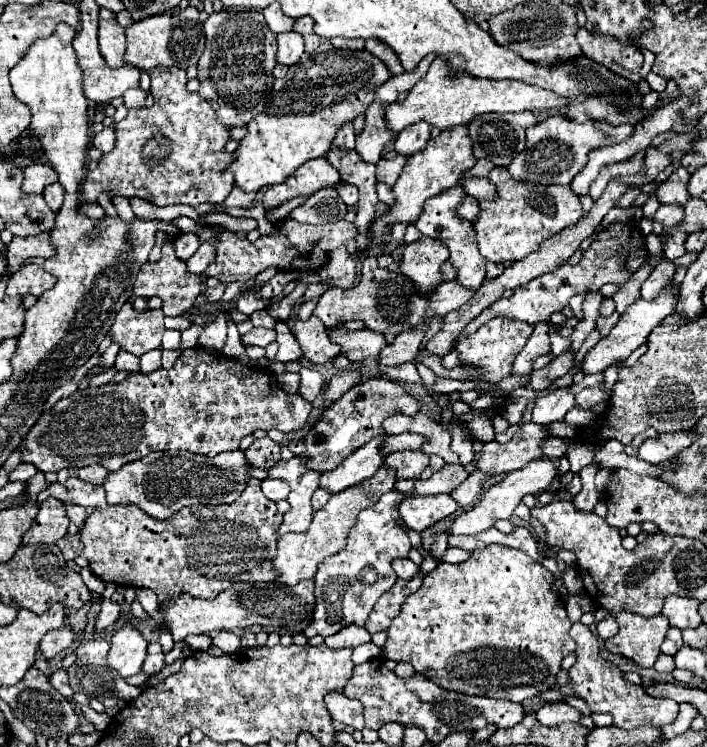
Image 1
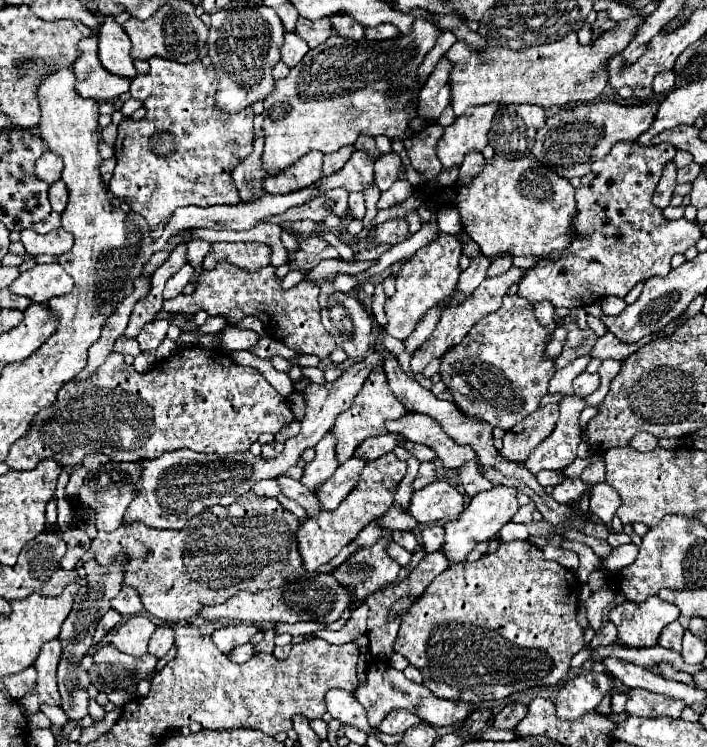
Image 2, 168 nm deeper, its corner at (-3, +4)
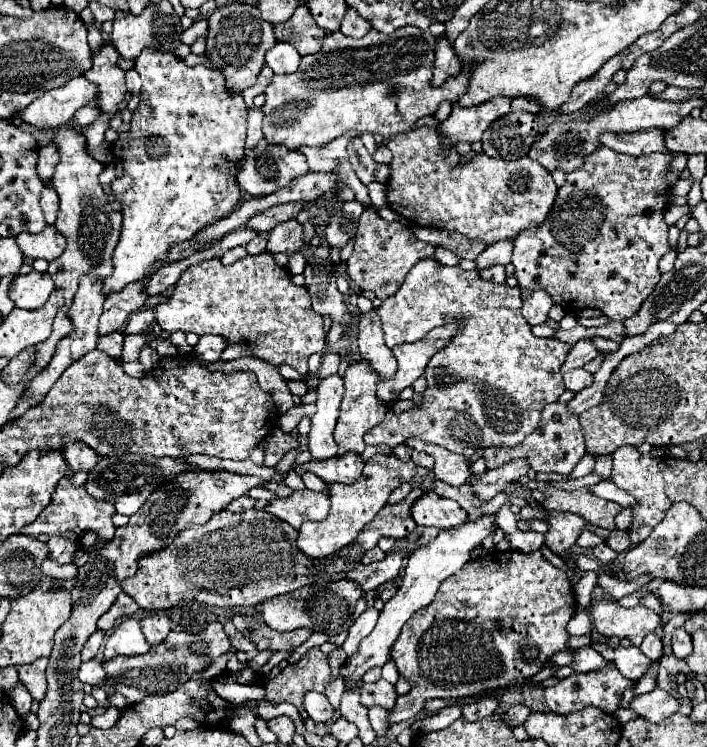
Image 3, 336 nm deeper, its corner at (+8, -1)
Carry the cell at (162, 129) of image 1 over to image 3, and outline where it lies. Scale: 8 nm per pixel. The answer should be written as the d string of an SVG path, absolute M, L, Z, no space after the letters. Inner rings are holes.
M142 50L134 68L142 80L140 106L134 112L130 130L122 132L116 144L112 144L114 158L124 164L124 176L112 182L112 194L122 204L124 222L118 246L112 254L114 272L104 278L104 296L152 276L156 272L154 266L166 260L168 250L176 242L184 242L208 226L208 222L218 222L232 214L242 198L236 174L232 174L232 166L244 158L248 108L242 94L228 92L224 76L218 74L218 70L184 66L182 60L172 54L160 54L160 50Z

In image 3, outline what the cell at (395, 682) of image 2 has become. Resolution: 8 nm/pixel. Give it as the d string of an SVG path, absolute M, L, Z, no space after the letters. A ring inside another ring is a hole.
M378 680L374 684L364 684L360 688L360 704L366 708L382 706L382 708L390 710L396 704L396 690L386 680Z

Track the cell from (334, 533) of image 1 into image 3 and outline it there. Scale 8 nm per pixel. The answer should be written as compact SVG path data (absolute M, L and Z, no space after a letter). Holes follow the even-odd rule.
M376 454L364 464L362 476L356 482L330 484L330 514L322 522L304 522L304 526L298 530L298 548L310 558L324 558L348 546L358 536L358 532L378 514L378 510L388 502L390 492L400 484L414 480L416 468L418 466L414 462L402 462L394 454Z

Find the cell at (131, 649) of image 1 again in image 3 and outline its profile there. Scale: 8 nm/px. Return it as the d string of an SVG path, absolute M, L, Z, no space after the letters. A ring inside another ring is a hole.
M126 618L118 628L112 630L112 634L106 638L104 646L104 660L112 660L114 656L134 656L134 654L146 654L152 646L144 638L140 630L138 618Z

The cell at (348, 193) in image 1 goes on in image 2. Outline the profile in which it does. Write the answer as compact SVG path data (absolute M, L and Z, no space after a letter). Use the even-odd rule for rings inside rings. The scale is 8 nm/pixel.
M349 193L349 211L355 219L363 219L363 215L365 215L363 193Z

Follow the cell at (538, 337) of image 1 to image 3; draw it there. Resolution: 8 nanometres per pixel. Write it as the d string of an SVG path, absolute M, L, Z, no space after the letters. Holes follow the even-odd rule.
M522 290L522 314L528 320L528 324L544 324L548 318L548 310L552 308L552 296L548 296L548 292L544 290Z

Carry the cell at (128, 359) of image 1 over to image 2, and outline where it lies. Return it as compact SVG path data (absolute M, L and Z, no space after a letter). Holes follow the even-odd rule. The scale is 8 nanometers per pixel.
M117 339L113 351L121 353L121 355L131 355L131 357L137 357L141 353L137 339Z

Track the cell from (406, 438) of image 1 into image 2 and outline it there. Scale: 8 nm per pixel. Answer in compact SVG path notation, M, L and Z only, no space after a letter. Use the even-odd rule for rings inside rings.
M385 433L385 435L379 435L379 437L371 437L371 439L363 441L363 445L359 445L359 449L355 451L355 455L363 457L365 461L377 459L377 457L393 451L393 447L397 445L397 441L399 441L397 433Z

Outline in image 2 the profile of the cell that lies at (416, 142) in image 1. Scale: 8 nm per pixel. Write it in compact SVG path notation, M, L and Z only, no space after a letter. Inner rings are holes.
M441 59L435 71L425 81L423 89L419 91L417 115L429 123L437 121L441 111L449 105L449 71L451 63L447 59Z

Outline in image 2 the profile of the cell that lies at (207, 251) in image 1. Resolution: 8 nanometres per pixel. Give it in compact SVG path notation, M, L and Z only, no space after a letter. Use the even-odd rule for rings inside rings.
M183 265L169 281L167 281L167 285L165 285L165 291L163 291L163 297L165 299L169 299L169 297L175 297L175 295L179 295L181 291L183 291L183 287L191 281L195 277L195 267L193 265Z

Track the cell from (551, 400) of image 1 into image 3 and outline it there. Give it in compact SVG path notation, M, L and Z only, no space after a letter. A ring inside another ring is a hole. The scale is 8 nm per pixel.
M580 340L578 344L572 346L572 350L566 356L566 362L562 366L562 372L568 372L572 368L582 368L586 362L594 360L598 356L596 346L592 344L592 340Z

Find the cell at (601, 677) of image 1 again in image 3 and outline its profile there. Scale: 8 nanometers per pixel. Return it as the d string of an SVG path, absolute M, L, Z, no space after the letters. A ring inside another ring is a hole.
M656 686L652 692L642 694L642 696L636 696L632 700L630 708L634 712L638 712L640 718L646 718L650 722L662 722L668 716L672 716L674 712L678 712L680 702L674 696L670 696L666 690L660 690Z

